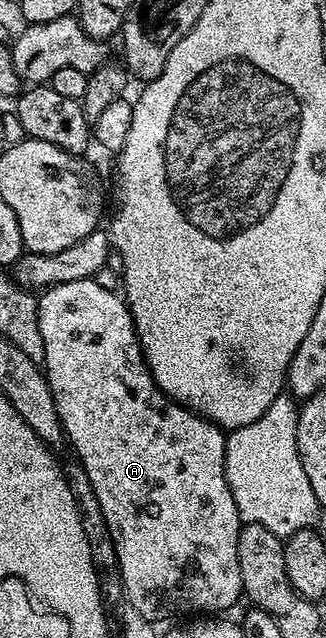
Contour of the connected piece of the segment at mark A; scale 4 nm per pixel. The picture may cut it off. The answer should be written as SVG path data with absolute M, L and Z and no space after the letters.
M83 279L82 281L66 281L65 283L54 283L47 288L39 296L38 299L38 329L42 329L42 345L46 345L46 353L44 354L44 361L42 370L48 376L48 384L52 390L54 397L54 405L58 409L58 417L60 423L64 427L64 434L67 442L72 442L72 447L76 450L75 458L78 460L81 467L83 467L86 477L90 477L90 485L94 489L94 493L98 497L98 505L102 505L102 513L106 517L106 525L110 529L110 537L114 537L114 549L118 553L118 565L122 569L122 581L124 582L124 592L128 595L130 605L134 605L134 609L138 609L138 613L142 613L142 617L146 617L149 621L157 621L156 619L168 619L171 615L184 615L187 611L200 611L196 613L224 613L227 607L235 605L239 599L242 599L242 592L244 586L242 585L242 573L238 569L238 537L240 536L240 528L242 526L240 521L240 514L238 513L238 505L234 505L234 493L230 493L230 485L226 481L226 445L224 440L226 438L225 432L209 419L203 419L201 415L196 414L188 407L182 407L172 399L168 398L166 393L162 393L162 389L158 389L158 385L154 381L154 377L150 373L150 369L144 360L144 354L140 348L140 342L136 336L134 329L134 321L131 313L128 312L128 305L117 292L110 289L102 289L102 285L98 285L95 279Z

